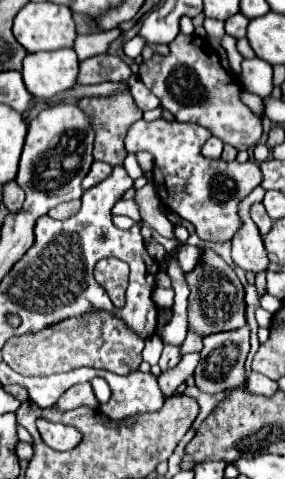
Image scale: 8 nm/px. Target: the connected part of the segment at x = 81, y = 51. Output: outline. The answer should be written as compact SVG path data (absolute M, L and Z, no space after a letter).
M110 29L110 31L100 31L100 33L90 33L90 35L78 35L74 43L74 51L80 61L88 57L96 57L100 53L106 53L110 43L120 37L120 29Z

